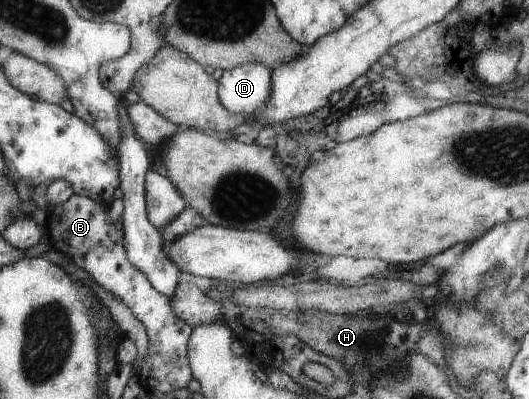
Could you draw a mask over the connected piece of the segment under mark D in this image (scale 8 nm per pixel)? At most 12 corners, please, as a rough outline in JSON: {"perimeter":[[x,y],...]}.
{"perimeter":[[259,62],[224,69],[218,98],[246,116],[271,95],[271,69]]}

